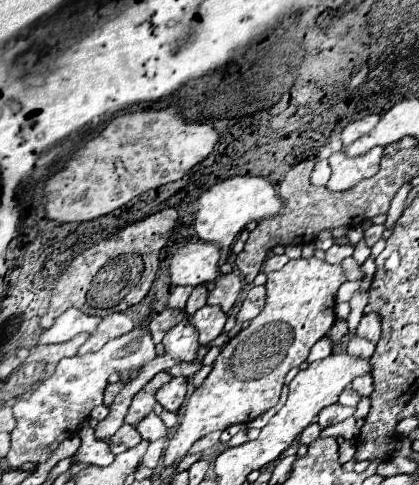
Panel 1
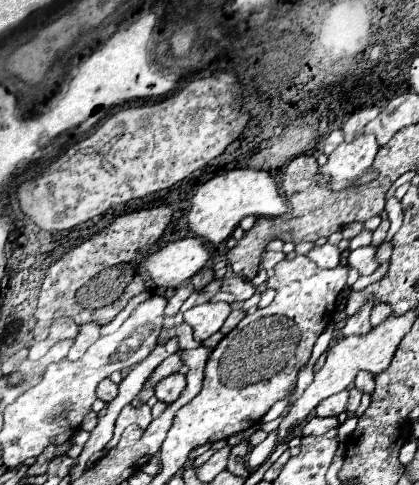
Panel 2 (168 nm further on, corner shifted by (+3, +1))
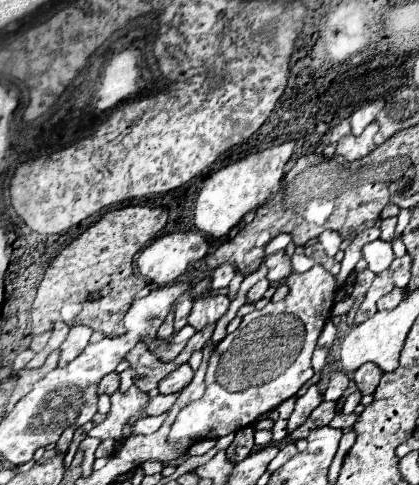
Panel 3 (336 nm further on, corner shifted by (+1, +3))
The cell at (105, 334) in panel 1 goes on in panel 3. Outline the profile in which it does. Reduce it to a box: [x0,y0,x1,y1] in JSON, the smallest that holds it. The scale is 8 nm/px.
[58,326,92,366]

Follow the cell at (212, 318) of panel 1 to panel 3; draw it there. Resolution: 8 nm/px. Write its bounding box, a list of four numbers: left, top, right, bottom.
[188,294,230,330]

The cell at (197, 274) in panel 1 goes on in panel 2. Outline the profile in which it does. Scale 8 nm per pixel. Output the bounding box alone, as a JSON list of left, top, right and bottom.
[142,238,210,288]

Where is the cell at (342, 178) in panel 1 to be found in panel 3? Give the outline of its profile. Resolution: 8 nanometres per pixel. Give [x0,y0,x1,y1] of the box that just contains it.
[336,124,378,162]

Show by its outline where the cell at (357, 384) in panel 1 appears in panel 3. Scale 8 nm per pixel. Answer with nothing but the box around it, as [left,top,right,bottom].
[354,362,382,394]

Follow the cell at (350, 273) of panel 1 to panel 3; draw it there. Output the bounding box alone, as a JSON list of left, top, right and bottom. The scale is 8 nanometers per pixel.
[362,240,394,272]

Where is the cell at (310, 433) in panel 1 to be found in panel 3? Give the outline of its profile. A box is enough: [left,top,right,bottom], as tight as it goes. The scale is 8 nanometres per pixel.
[330,414,358,430]

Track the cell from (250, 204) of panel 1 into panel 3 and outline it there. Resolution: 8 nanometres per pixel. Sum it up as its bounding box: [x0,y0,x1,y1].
[194,142,294,238]

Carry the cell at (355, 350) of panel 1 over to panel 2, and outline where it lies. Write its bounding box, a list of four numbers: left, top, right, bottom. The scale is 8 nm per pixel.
[342,300,376,336]

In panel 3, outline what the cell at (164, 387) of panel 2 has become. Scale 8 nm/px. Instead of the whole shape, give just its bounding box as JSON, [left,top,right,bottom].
[158,364,194,394]

